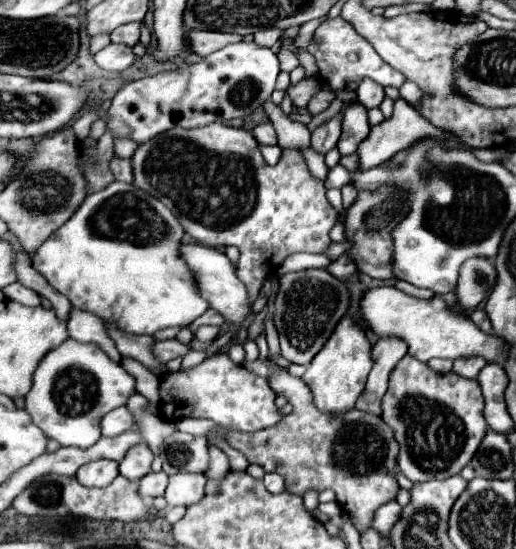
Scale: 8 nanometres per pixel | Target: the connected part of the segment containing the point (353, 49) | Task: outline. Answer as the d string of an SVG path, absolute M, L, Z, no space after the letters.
M341 16L325 20L313 32L313 38L305 46L305 50L315 58L319 78L325 80L333 92L343 92L343 90L355 92L359 82L365 78L371 78L373 82L381 84L383 88L387 88L387 86L401 88L401 84L405 82L405 76L401 72L397 72L395 68L391 68L387 62L383 62L383 58L375 52L375 48L363 36L359 36L353 30L353 26L349 22L345 22Z

